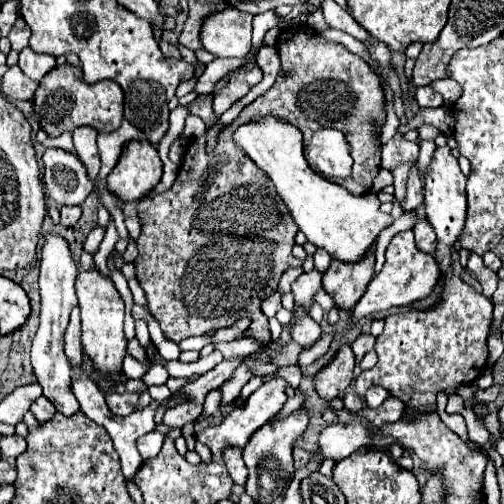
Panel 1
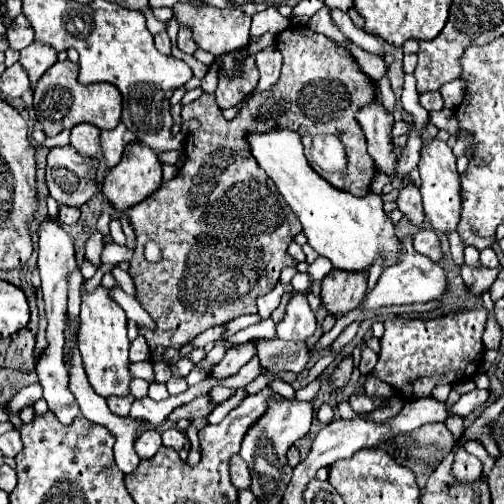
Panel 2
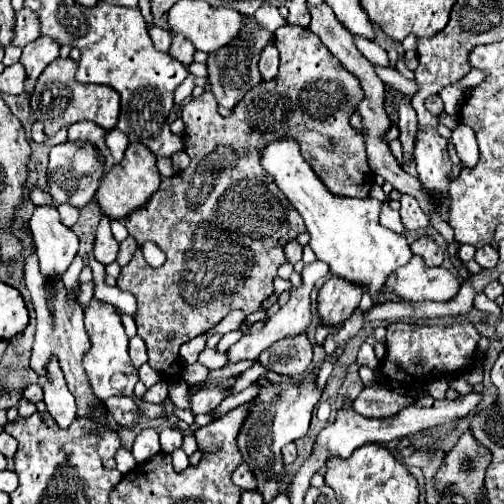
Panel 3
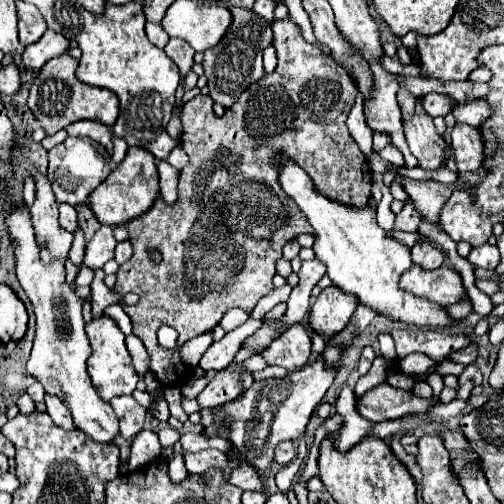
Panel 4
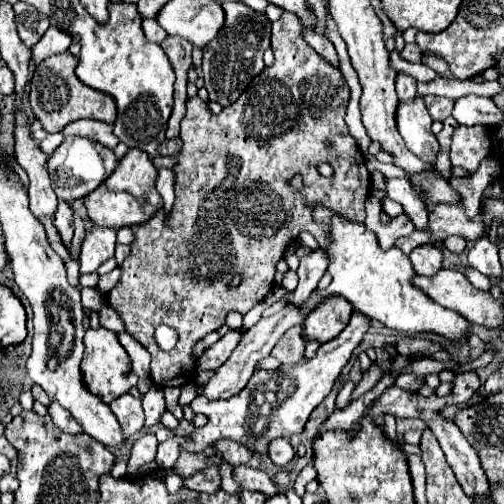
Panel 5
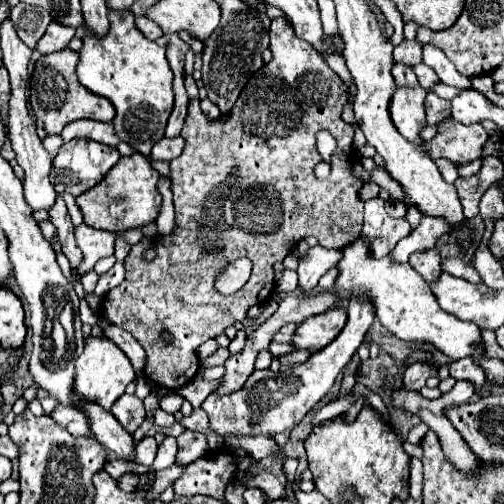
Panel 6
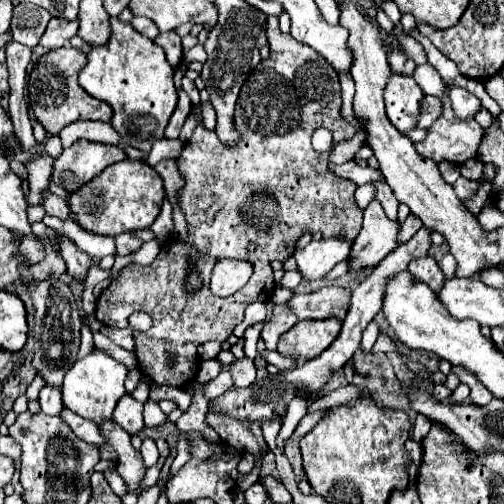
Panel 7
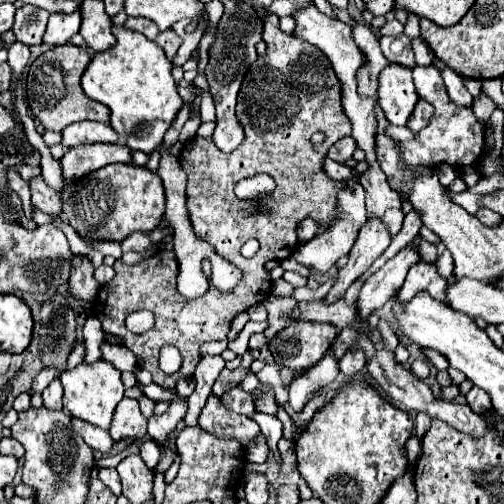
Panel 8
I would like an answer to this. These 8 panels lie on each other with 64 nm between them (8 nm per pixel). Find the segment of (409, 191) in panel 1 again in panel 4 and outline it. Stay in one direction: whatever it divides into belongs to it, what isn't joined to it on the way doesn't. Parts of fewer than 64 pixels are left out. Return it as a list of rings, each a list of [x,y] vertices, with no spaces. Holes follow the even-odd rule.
[[[408,202],[404,204],[404,210],[400,214],[396,214],[396,220],[394,220],[394,230],[406,230],[406,232],[416,232],[418,230],[418,224],[420,224],[420,214],[416,212],[416,208]]]

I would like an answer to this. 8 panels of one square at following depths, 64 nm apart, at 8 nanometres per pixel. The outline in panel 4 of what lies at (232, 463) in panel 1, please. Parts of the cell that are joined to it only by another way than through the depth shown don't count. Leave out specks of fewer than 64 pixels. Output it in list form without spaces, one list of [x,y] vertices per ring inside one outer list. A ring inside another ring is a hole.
[[[240,462],[234,472],[230,482],[234,486],[238,486],[240,490],[256,490],[256,492],[264,492],[264,484],[260,474],[256,472],[256,468],[252,468],[248,462]]]

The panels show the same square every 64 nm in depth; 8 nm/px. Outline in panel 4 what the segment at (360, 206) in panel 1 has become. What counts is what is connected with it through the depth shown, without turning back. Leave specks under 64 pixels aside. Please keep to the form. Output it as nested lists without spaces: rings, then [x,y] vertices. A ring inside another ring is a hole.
[[[276,154],[274,160],[282,160],[280,184],[284,192],[288,192],[288,196],[296,200],[296,204],[312,224],[316,232],[316,258],[326,264],[326,274],[336,288],[354,296],[360,304],[372,308],[376,314],[402,322],[406,326],[450,328],[458,322],[440,304],[412,296],[410,292],[404,292],[400,288],[400,276],[412,266],[410,250],[404,244],[398,244],[394,238],[386,236],[386,232],[376,224],[376,214],[372,208],[352,208],[332,202],[314,190],[310,176],[298,164],[282,158],[280,154]]]

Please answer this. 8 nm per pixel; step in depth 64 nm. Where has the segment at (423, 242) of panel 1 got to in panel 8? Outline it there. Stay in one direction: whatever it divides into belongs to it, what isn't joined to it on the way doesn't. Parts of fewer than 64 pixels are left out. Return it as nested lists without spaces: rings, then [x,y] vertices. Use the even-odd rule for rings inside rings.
[[[418,262],[418,264],[414,264],[410,268],[410,272],[406,276],[406,282],[400,288],[396,298],[402,304],[406,304],[418,292],[428,292],[436,300],[448,304],[448,300],[444,300],[444,288],[446,288],[446,280],[436,272],[436,266],[434,264],[426,264],[426,262]]]

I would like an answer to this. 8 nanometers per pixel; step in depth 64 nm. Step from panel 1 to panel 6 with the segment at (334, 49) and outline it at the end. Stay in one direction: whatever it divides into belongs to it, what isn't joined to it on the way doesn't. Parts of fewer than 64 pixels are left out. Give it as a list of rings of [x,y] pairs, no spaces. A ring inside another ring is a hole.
[[[286,18],[272,20],[270,50],[272,60],[248,80],[226,122],[210,122],[202,114],[200,104],[196,104],[196,100],[190,102],[188,118],[182,128],[186,146],[184,152],[170,162],[176,228],[170,236],[160,236],[154,222],[144,226],[142,232],[146,238],[132,246],[128,258],[124,260],[124,282],[102,298],[102,316],[108,322],[128,330],[140,342],[140,346],[146,350],[144,376],[164,388],[176,390],[192,382],[200,370],[196,348],[202,342],[224,334],[224,330],[234,322],[242,322],[250,306],[270,300],[270,294],[274,292],[272,266],[276,260],[284,260],[294,250],[298,240],[316,236],[322,246],[342,248],[344,244],[350,244],[352,238],[356,238],[362,230],[364,204],[358,198],[358,190],[364,182],[350,172],[354,160],[346,156],[346,150],[354,138],[354,128],[340,118],[348,98],[348,88],[326,64],[322,54],[318,54],[308,42],[302,42],[294,36]],[[322,128],[334,134],[338,146],[334,150],[330,176],[318,180],[314,176],[314,166],[320,164],[316,132]],[[148,246],[156,248],[156,258],[152,262],[142,260],[142,254]],[[242,256],[250,258],[254,264],[248,284],[236,294],[218,294],[214,290],[214,278],[226,264]],[[162,332],[170,334],[168,342],[162,340]]]

